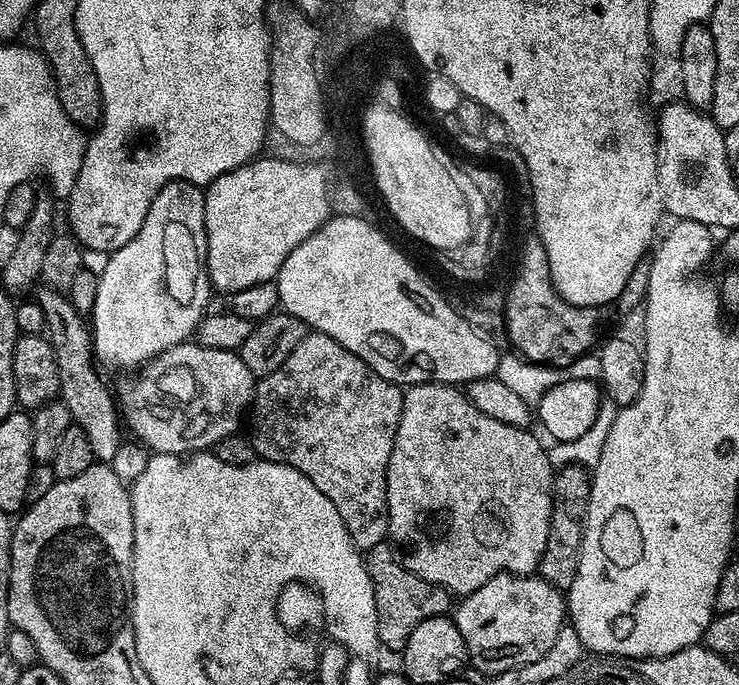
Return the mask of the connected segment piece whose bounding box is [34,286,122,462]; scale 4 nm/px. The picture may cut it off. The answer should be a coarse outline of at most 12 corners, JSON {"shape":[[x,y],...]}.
{"shape":[[40,286],[59,399],[97,461],[115,461],[122,418],[92,333],[63,291]]}

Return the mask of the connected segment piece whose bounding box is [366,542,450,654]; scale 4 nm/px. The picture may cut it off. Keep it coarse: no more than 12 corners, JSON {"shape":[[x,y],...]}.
{"shape":[[391,543],[367,549],[377,641],[403,653],[414,626],[449,611]]}

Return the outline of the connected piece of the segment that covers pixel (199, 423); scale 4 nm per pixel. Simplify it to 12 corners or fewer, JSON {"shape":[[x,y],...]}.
{"shape":[[185,342],[118,392],[153,453],[241,431],[257,377],[239,351]]}

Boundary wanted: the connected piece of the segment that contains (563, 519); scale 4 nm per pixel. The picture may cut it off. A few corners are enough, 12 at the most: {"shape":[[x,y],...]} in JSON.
{"shape":[[568,464],[552,482],[540,579],[574,582],[592,481]]}

